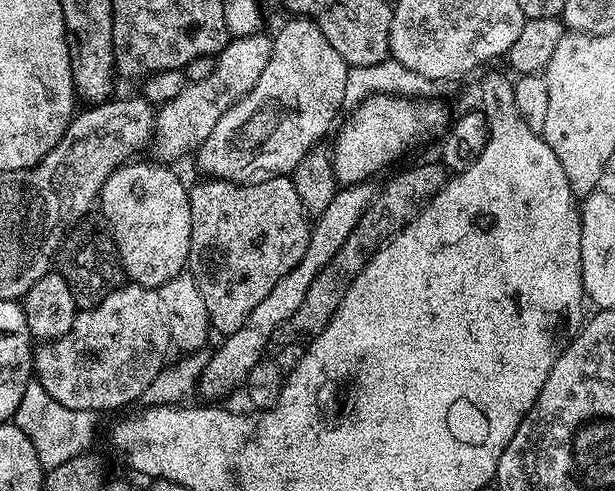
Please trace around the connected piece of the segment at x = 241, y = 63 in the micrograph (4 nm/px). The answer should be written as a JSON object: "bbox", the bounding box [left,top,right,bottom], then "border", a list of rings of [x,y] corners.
{"bbox":[152,34,274,165],"border":[[[269,34],[231,38],[226,48],[218,52],[214,71],[204,77],[204,81],[187,82],[182,92],[157,108],[152,132],[153,158],[170,165],[173,159],[189,151],[190,154],[197,152],[208,133],[212,133],[216,121],[220,121],[220,117],[224,117],[226,110],[236,105],[236,101],[244,98],[254,88],[256,81],[260,81],[260,73],[264,73],[273,52],[274,44]]]}

